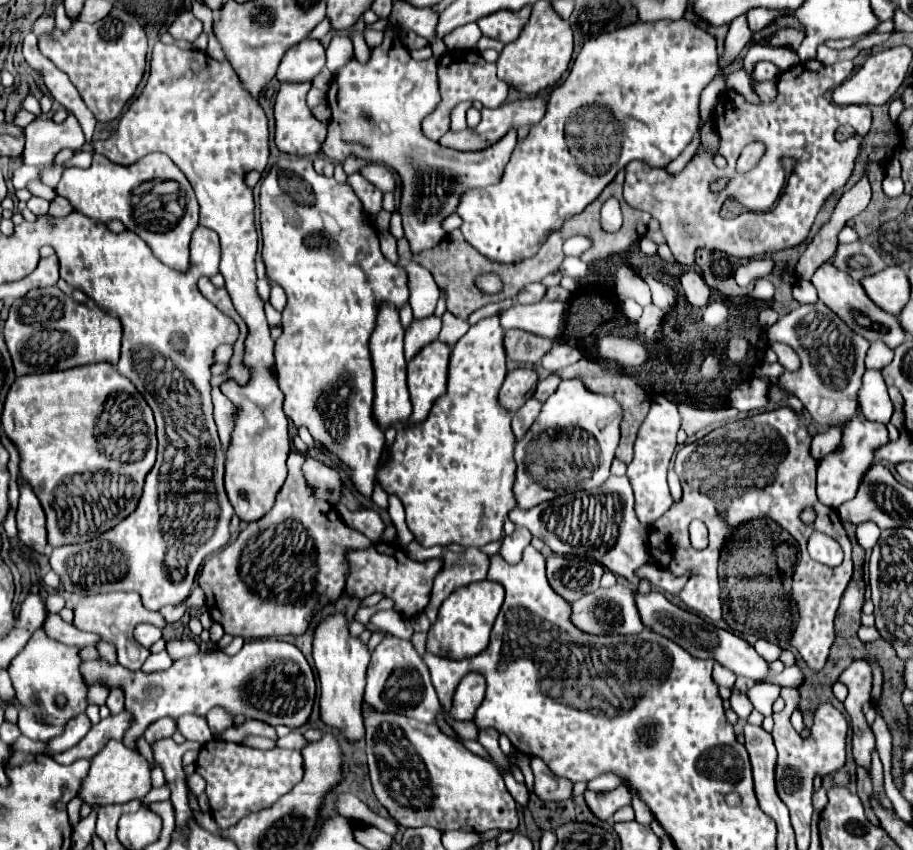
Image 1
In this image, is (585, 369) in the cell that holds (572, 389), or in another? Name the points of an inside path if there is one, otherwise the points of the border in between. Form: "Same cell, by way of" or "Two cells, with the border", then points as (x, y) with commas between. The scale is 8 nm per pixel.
Two cells, with the border (562, 380), (568, 380), (572, 377), (581, 379), (589, 390), (599, 394), (614, 396), (618, 403), (622, 403), (624, 411)

